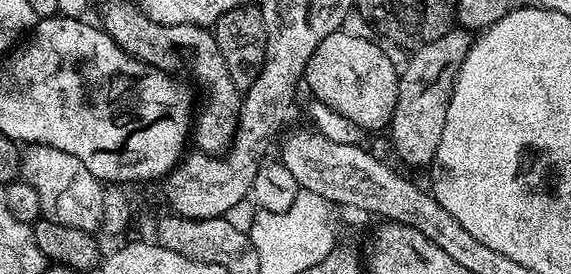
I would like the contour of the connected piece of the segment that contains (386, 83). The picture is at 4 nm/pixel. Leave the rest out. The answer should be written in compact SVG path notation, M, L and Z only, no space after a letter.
M341 30L330 34L330 38L322 38L322 42L318 42L318 50L314 50L304 71L306 88L308 84L315 99L330 106L330 110L350 118L350 122L365 130L380 128L383 124L385 127L391 121L398 98L398 70L384 53L383 47L379 43L376 45L374 41L375 39L359 35L352 30Z

